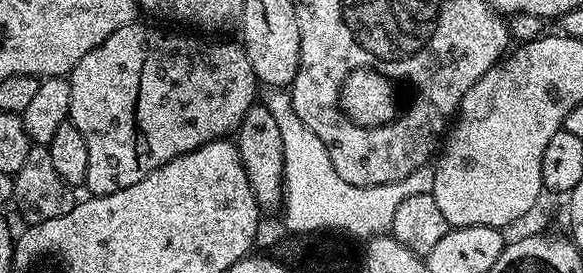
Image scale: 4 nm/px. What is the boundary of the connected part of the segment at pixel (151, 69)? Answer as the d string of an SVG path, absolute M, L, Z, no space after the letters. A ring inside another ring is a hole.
M138 25L121 26L112 32L104 44L96 44L68 75L72 88L68 121L80 128L80 136L88 144L88 176L84 186L94 196L132 188L132 184L140 184L144 176L176 156L233 135L248 108L255 105L254 93L260 90L246 49L237 41L201 42L186 34L169 34L154 26Z

